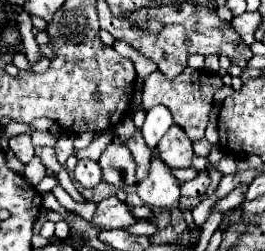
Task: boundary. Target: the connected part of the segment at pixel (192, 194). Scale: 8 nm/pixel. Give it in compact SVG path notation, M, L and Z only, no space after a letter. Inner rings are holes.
M201 170L193 180L179 182L181 196L185 196L185 198L199 198L209 188L209 182L211 182L209 172L207 170Z

